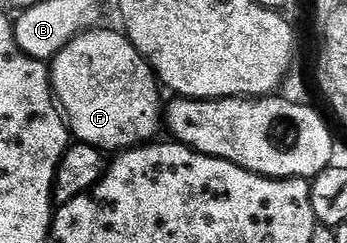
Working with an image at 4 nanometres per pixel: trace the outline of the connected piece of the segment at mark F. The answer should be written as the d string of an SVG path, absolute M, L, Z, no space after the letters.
M92 27L79 34L64 49L56 54L49 65L49 72L51 75L51 88L55 94L55 100L69 126L69 132L76 142L92 145L93 148L106 151L108 149L111 155L118 154L125 149L137 149L140 145L146 145L154 142L155 137L161 133L161 126L164 124L165 109L161 104L159 105L159 93L161 94L161 85L157 80L154 71L151 69L151 64L141 56L139 52L133 47L131 40L127 38L122 32L114 33L111 29L103 29L104 27Z

